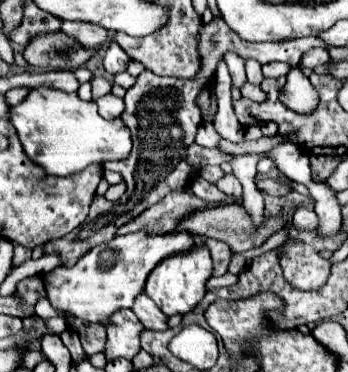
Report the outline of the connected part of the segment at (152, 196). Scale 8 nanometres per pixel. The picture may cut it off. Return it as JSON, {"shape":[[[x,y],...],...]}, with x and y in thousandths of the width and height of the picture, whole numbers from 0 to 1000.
{"shape":[[[612,43],[606,59],[578,65],[572,81],[572,151],[578,151],[578,183],[560,210],[503,210],[503,204],[451,204],[428,188],[411,188],[394,210],[394,220],[365,237],[359,253],[359,296],[348,306],[359,339],[376,349],[382,366],[382,403],[365,430],[348,435],[302,435],[296,446],[307,457],[330,457],[353,473],[365,511],[359,527],[348,527],[342,548],[313,543],[296,527],[273,527],[256,581],[244,602],[221,608],[198,634],[141,645],[124,661],[124,683],[158,683],[170,688],[175,710],[204,715],[216,710],[250,672],[261,672],[279,656],[307,656],[342,608],[365,602],[388,581],[399,581],[411,565],[434,559],[457,538],[468,538],[486,516],[526,511],[549,500],[555,489],[555,446],[537,435],[537,398],[560,382],[566,344],[583,323],[578,290],[566,285],[566,258],[589,226],[601,226],[618,204],[618,177],[652,140],[687,145],[698,161],[739,161],[750,172],[802,161],[825,167],[830,177],[853,177],[865,167],[865,151],[894,129],[928,129],[945,134],[917,97],[882,97],[853,108],[819,108],[819,113],[704,113],[693,108],[635,43]]]}

